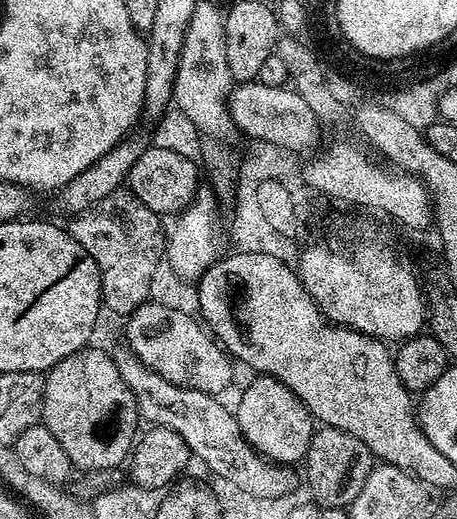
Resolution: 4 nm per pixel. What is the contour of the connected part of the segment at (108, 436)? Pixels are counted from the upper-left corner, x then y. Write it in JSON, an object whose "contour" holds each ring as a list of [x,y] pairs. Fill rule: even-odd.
{"contour":[[[93,348],[77,350],[52,367],[45,379],[42,422],[68,452],[71,467],[110,470],[122,461],[123,465],[131,457],[140,415],[132,388],[120,376],[113,357]]]}

